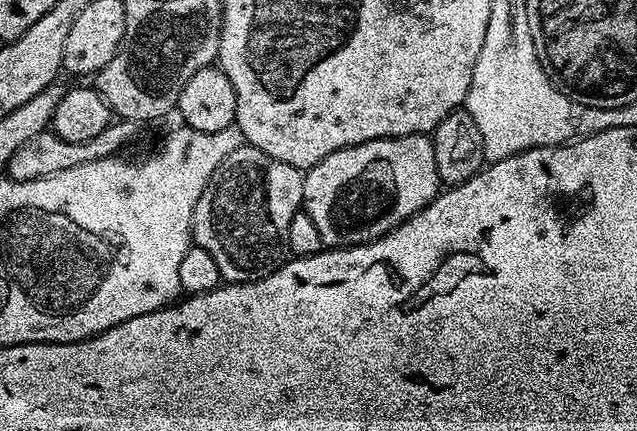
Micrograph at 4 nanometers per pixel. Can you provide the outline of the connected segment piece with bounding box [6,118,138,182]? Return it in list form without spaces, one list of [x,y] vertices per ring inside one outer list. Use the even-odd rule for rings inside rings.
[[[113,119],[102,134],[90,138],[87,142],[66,142],[66,138],[58,138],[54,131],[46,131],[42,134],[34,134],[18,150],[14,150],[14,158],[10,158],[6,169],[6,175],[10,180],[18,182],[30,182],[38,178],[50,178],[50,174],[58,174],[62,170],[74,170],[74,166],[82,166],[86,162],[106,160],[115,157],[136,136],[138,128],[135,120]]]

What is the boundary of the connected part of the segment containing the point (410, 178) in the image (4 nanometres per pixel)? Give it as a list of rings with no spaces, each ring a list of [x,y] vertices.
[[[431,135],[395,136],[343,148],[307,169],[304,172],[302,211],[310,214],[311,221],[322,237],[324,248],[353,248],[382,238],[387,232],[409,220],[415,212],[421,212],[441,188]]]

